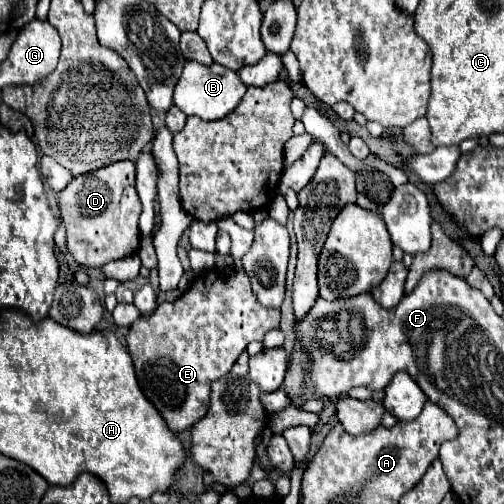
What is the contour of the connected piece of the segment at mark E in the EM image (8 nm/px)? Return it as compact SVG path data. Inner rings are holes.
M207 270L199 274L191 286L179 300L175 302L161 302L151 316L143 316L135 326L129 328L127 334L127 348L133 358L133 366L137 372L139 386L149 402L159 410L161 418L165 420L167 428L175 434L191 428L199 422L209 410L209 392L211 382L225 376L241 352L247 348L249 342L261 342L263 336L279 328L279 310L267 310L259 306L257 298L251 292L249 278L243 270L233 270L231 274L223 276L217 270Z

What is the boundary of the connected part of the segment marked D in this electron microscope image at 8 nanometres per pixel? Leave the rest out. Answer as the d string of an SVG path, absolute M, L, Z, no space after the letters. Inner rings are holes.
M115 162L99 170L91 170L87 174L75 176L65 190L59 192L57 198L59 216L67 230L67 246L73 258L83 268L101 268L107 262L121 260L127 256L133 256L139 252L139 214L141 214L141 202L135 194L135 164L133 162Z

